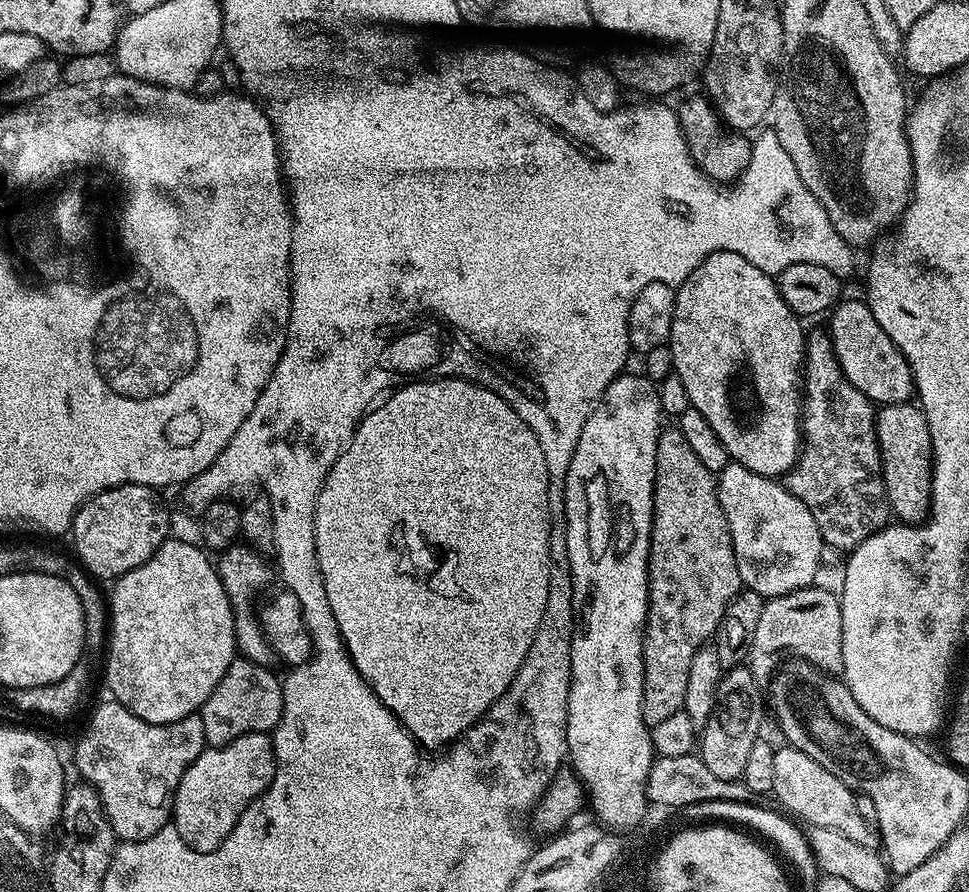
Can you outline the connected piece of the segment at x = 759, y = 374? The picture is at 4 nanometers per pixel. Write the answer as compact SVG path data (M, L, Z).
M715 252L710 254L706 259L697 266L690 274L690 278L686 278L686 282L682 282L675 289L676 304L673 306L672 325L669 330L669 338L667 340L668 349L672 351L672 366L674 374L678 378L682 378L682 386L686 386L686 394L691 407L698 410L698 414L702 414L702 418L706 418L706 422L710 422L710 430L714 430L714 434L718 434L718 442L722 442L722 446L726 446L729 457L735 463L746 466L746 470L750 470L754 474L762 474L763 476L771 476L773 478L783 477L793 466L796 465L800 458L800 449L802 447L802 369L804 366L804 345L806 343L806 328L803 328L801 317L794 314L794 310L790 310L790 306L786 306L786 302L780 293L780 285L769 273L758 270L758 266L753 266L751 262L746 262L746 258L742 258L742 254L737 252Z

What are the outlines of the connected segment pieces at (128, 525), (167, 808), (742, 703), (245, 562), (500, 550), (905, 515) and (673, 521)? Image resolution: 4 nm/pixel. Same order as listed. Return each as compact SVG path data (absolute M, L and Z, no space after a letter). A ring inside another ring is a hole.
M123 484L90 497L76 511L70 529L79 563L93 577L109 582L142 566L142 562L149 560L158 546L162 546L170 536L168 512L160 496L161 493L154 488L141 484Z
M115 702L100 704L88 720L88 729L80 736L76 744L76 768L80 771L79 779L91 784L92 789L104 807L106 818L114 830L117 841L135 842L145 840L158 830L169 827L172 819L172 799L176 797L178 782L182 774L200 757L206 747L206 730L202 726L199 714L187 716L178 722L169 724L151 724L142 722L126 706Z
M751 667L729 668L721 675L714 710L698 736L698 755L716 778L737 780L743 777L750 748L761 739L766 696L760 693L761 681L754 678Z
M247 542L231 544L229 548L223 549L215 561L216 572L220 575L222 586L228 595L228 601L234 614L234 626L236 627L236 651L243 659L259 664L271 665L274 653L268 639L264 637L264 631L260 628L258 619L256 595L274 580L274 568L269 557L263 552L257 552ZM220 556L220 560L219 560ZM253 607L253 608L252 608Z
M455 378L419 380L422 381L418 384L405 382L399 385L387 397L389 400L373 407L352 433L351 440L320 487L314 514L314 542L322 582L326 582L326 598L330 598L340 637L348 647L352 665L421 749L429 750L443 749L459 740L473 724L487 716L493 702L514 682L546 610L552 563L548 537L546 458L542 458L542 446L538 446L534 430L518 418L516 411L498 393L484 388L479 382Z
M919 403L883 405L876 414L876 441L880 447L880 469L884 471L884 489L891 515L902 524L925 523L932 505L932 443L930 426Z
M665 427L658 438L656 455L654 514L648 555L648 621L644 627L644 720L650 726L683 709L690 662L694 662L694 654L715 637L726 606L730 606L741 590L730 530L716 493L716 476L702 466L698 454L694 454L686 438L682 438L679 427Z

